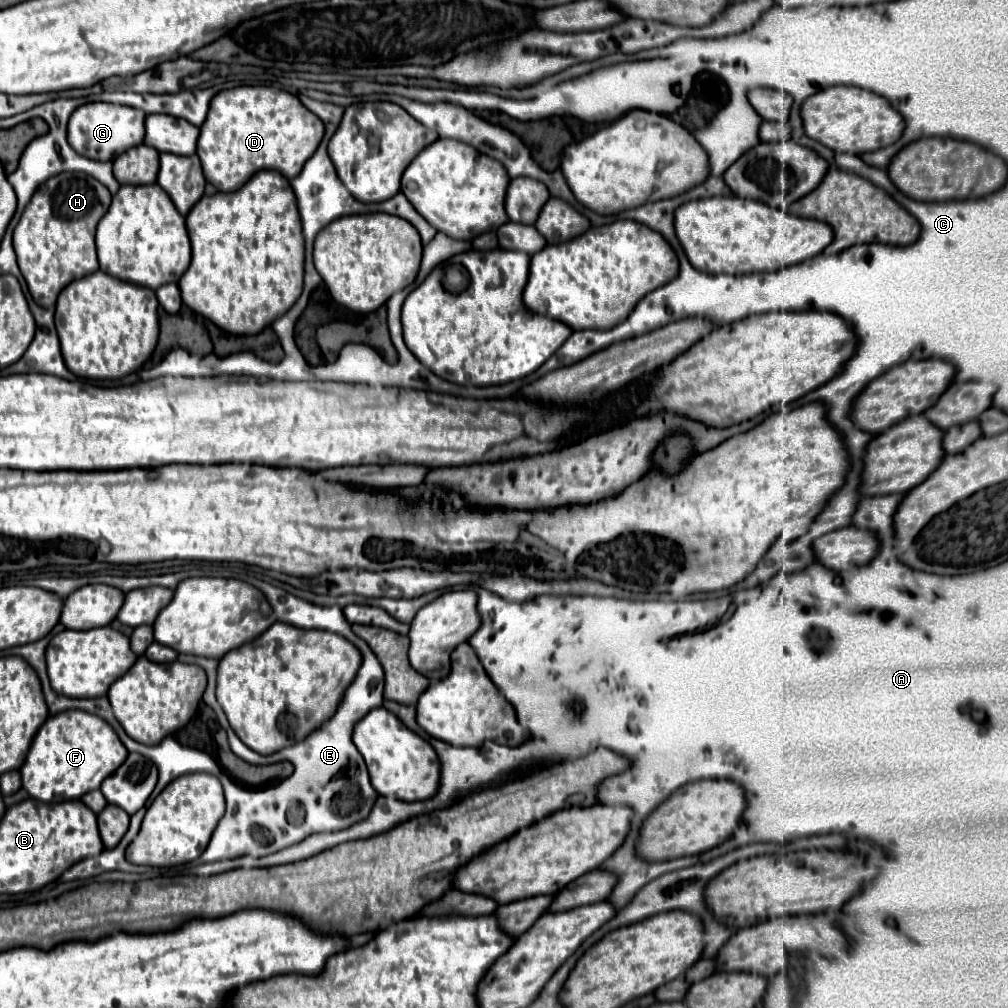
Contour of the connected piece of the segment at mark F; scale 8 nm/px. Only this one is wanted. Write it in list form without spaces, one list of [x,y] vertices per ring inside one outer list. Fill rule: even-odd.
[[[65,710],[55,716],[49,716],[47,722],[39,728],[31,750],[27,754],[25,764],[21,766],[21,778],[23,778],[23,788],[29,792],[31,798],[41,800],[41,802],[53,802],[55,798],[59,800],[73,800],[81,798],[83,794],[97,790],[101,782],[111,776],[127,758],[127,748],[121,744],[121,740],[115,736],[113,728],[99,716],[89,714],[85,710]]]

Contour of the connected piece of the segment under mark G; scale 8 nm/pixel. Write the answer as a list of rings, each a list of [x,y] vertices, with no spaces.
[[[107,102],[83,104],[69,118],[69,144],[81,156],[93,160],[113,160],[127,148],[133,148],[139,142],[143,142],[143,120],[145,114],[131,106],[119,106]]]

